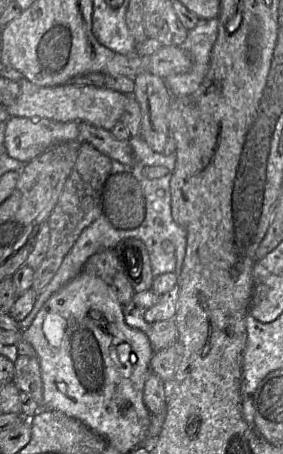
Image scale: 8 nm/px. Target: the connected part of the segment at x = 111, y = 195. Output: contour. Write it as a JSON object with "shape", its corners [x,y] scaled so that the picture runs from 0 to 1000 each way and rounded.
{"shape":[[[442,377],[378,392],[360,427],[364,469],[413,504],[488,500],[512,480],[502,412]]]}

